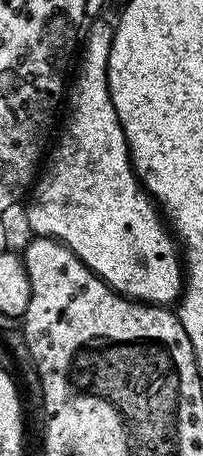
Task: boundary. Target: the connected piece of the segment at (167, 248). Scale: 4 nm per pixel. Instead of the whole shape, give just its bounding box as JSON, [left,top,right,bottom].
[26,18,186,305]

